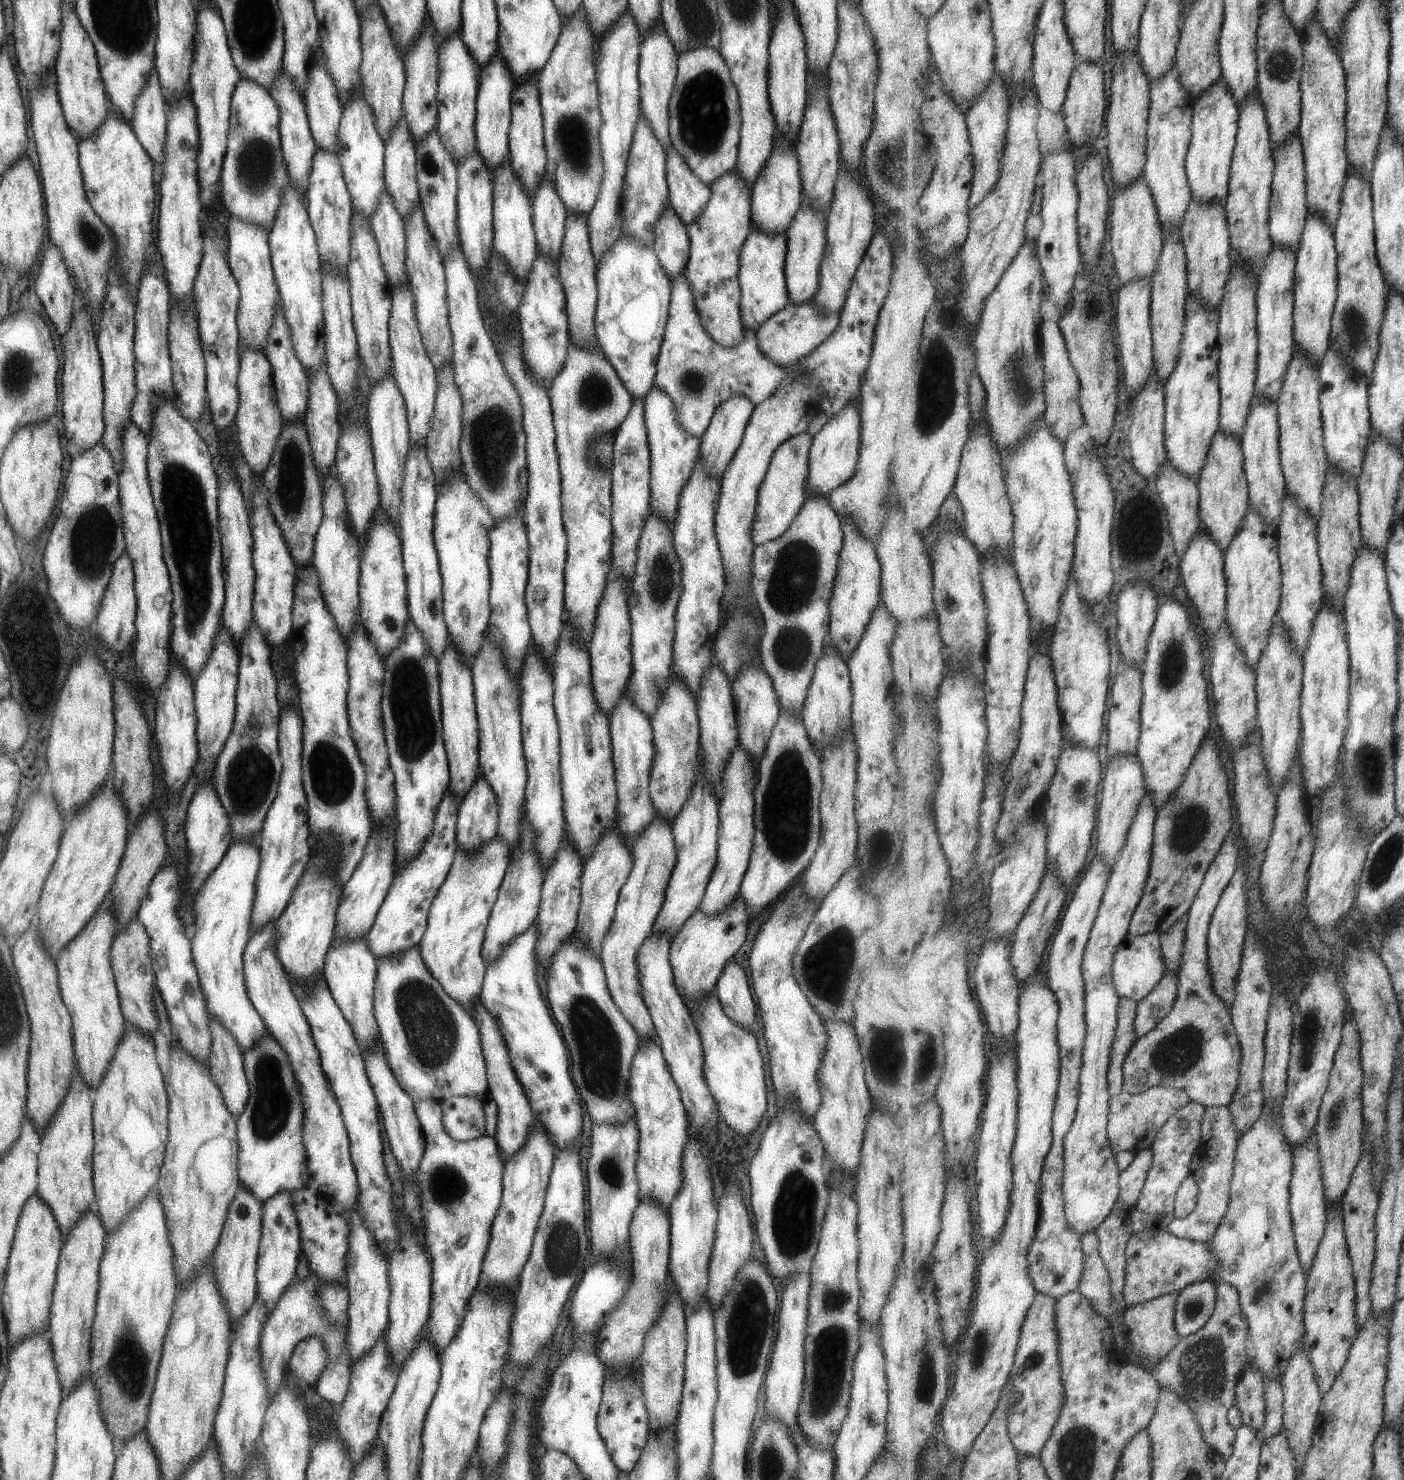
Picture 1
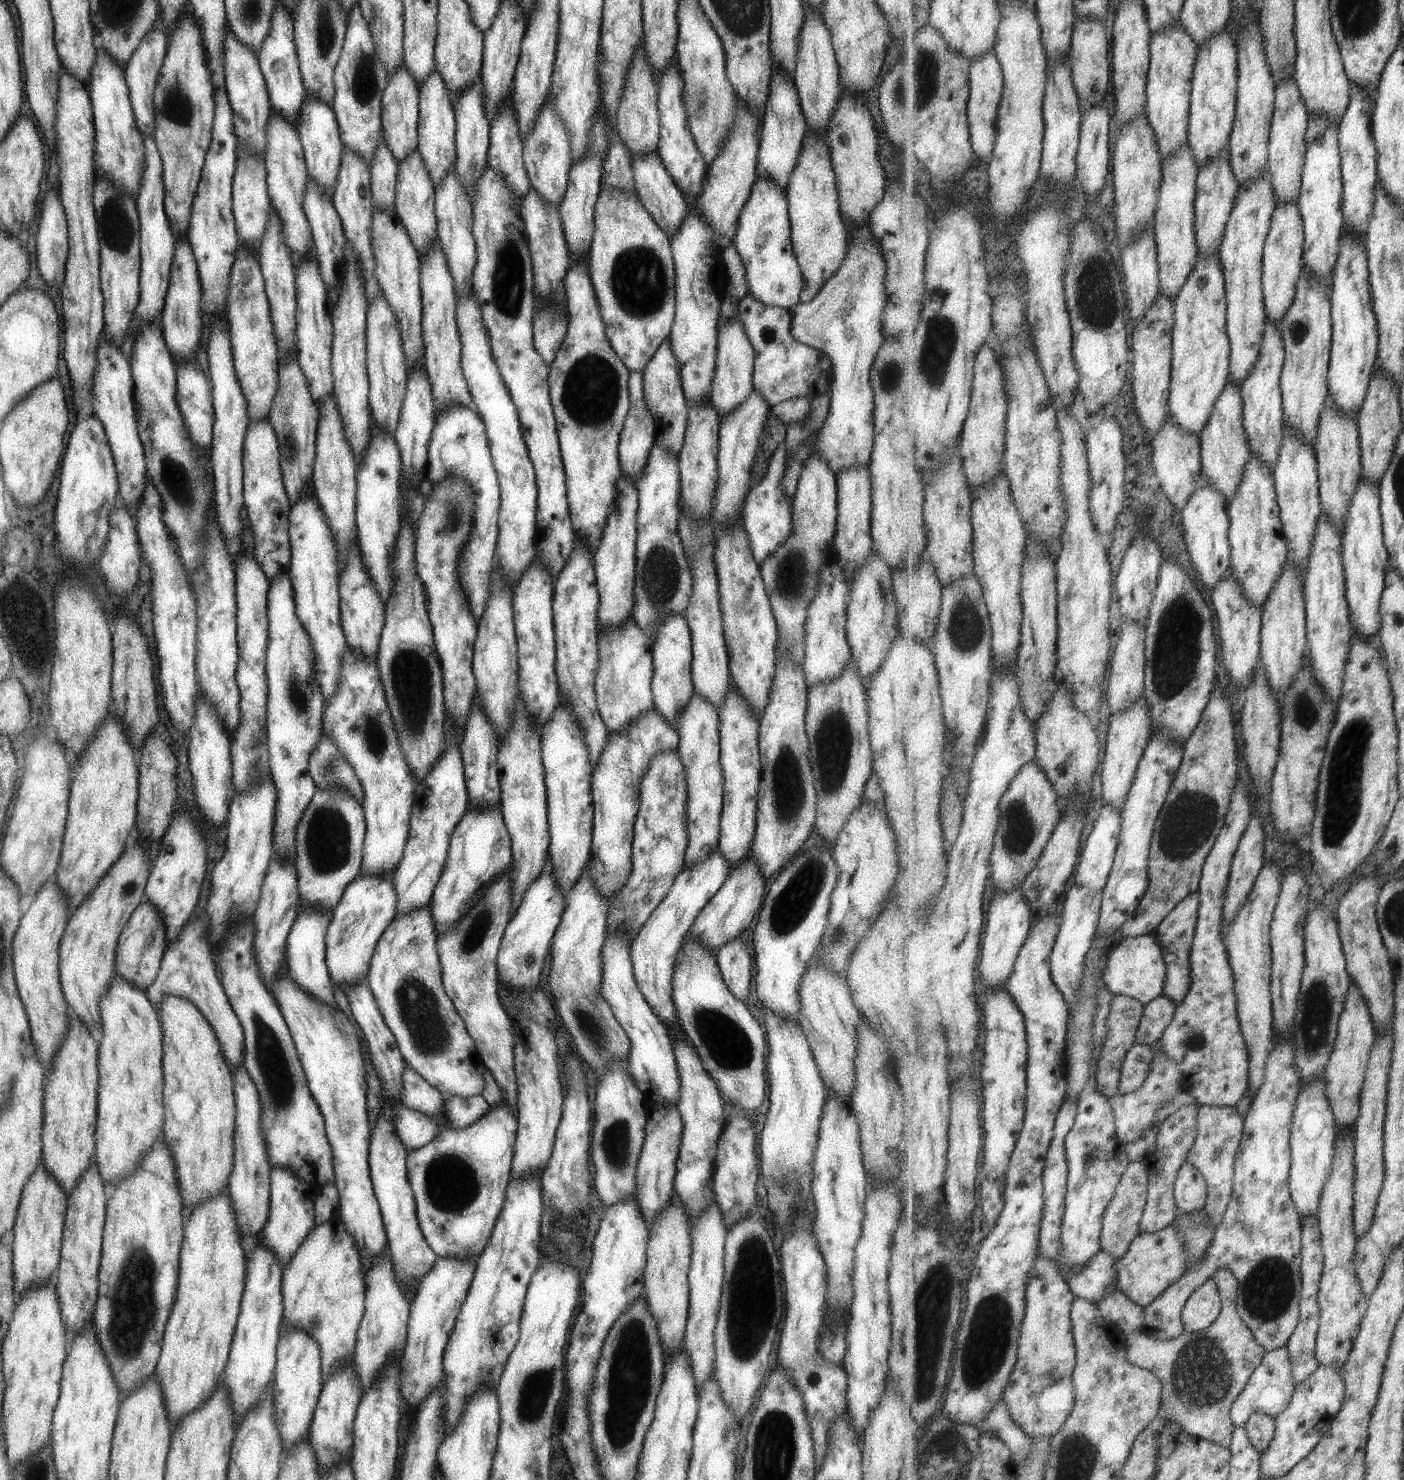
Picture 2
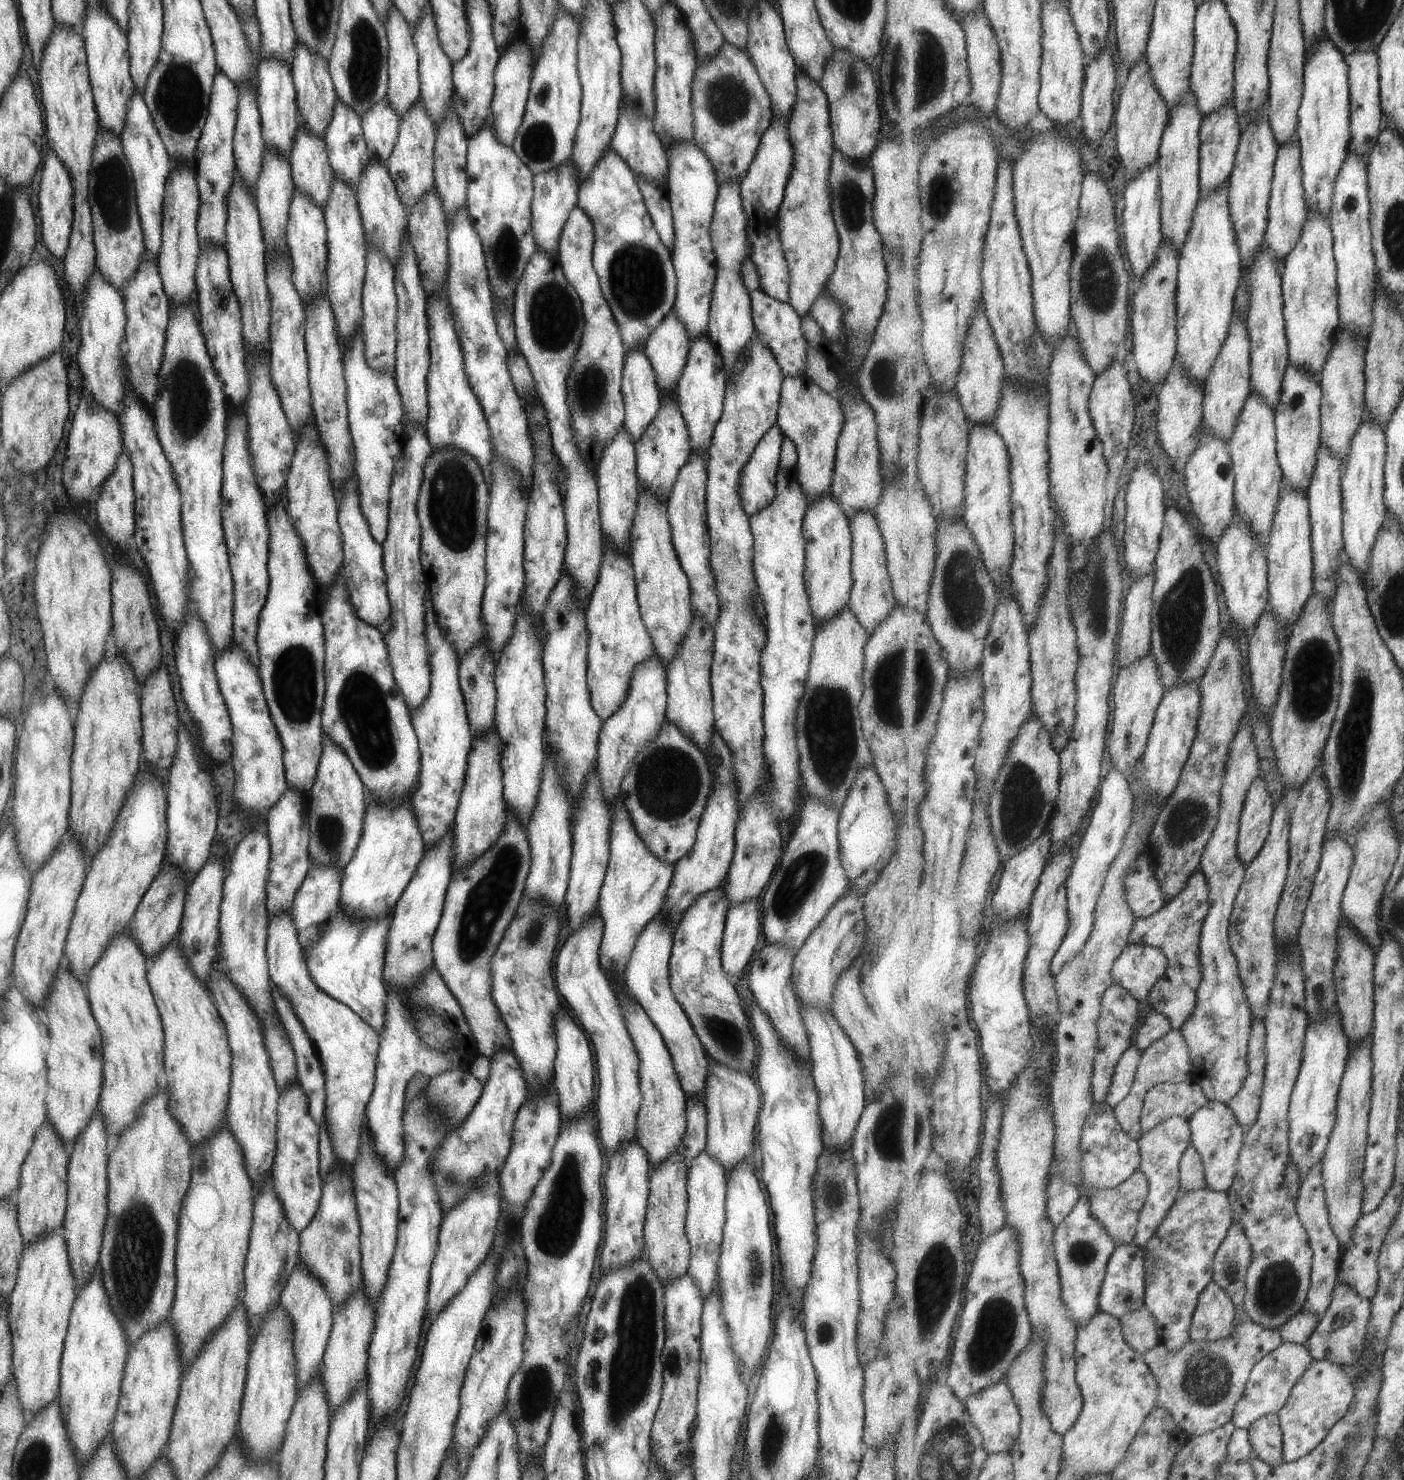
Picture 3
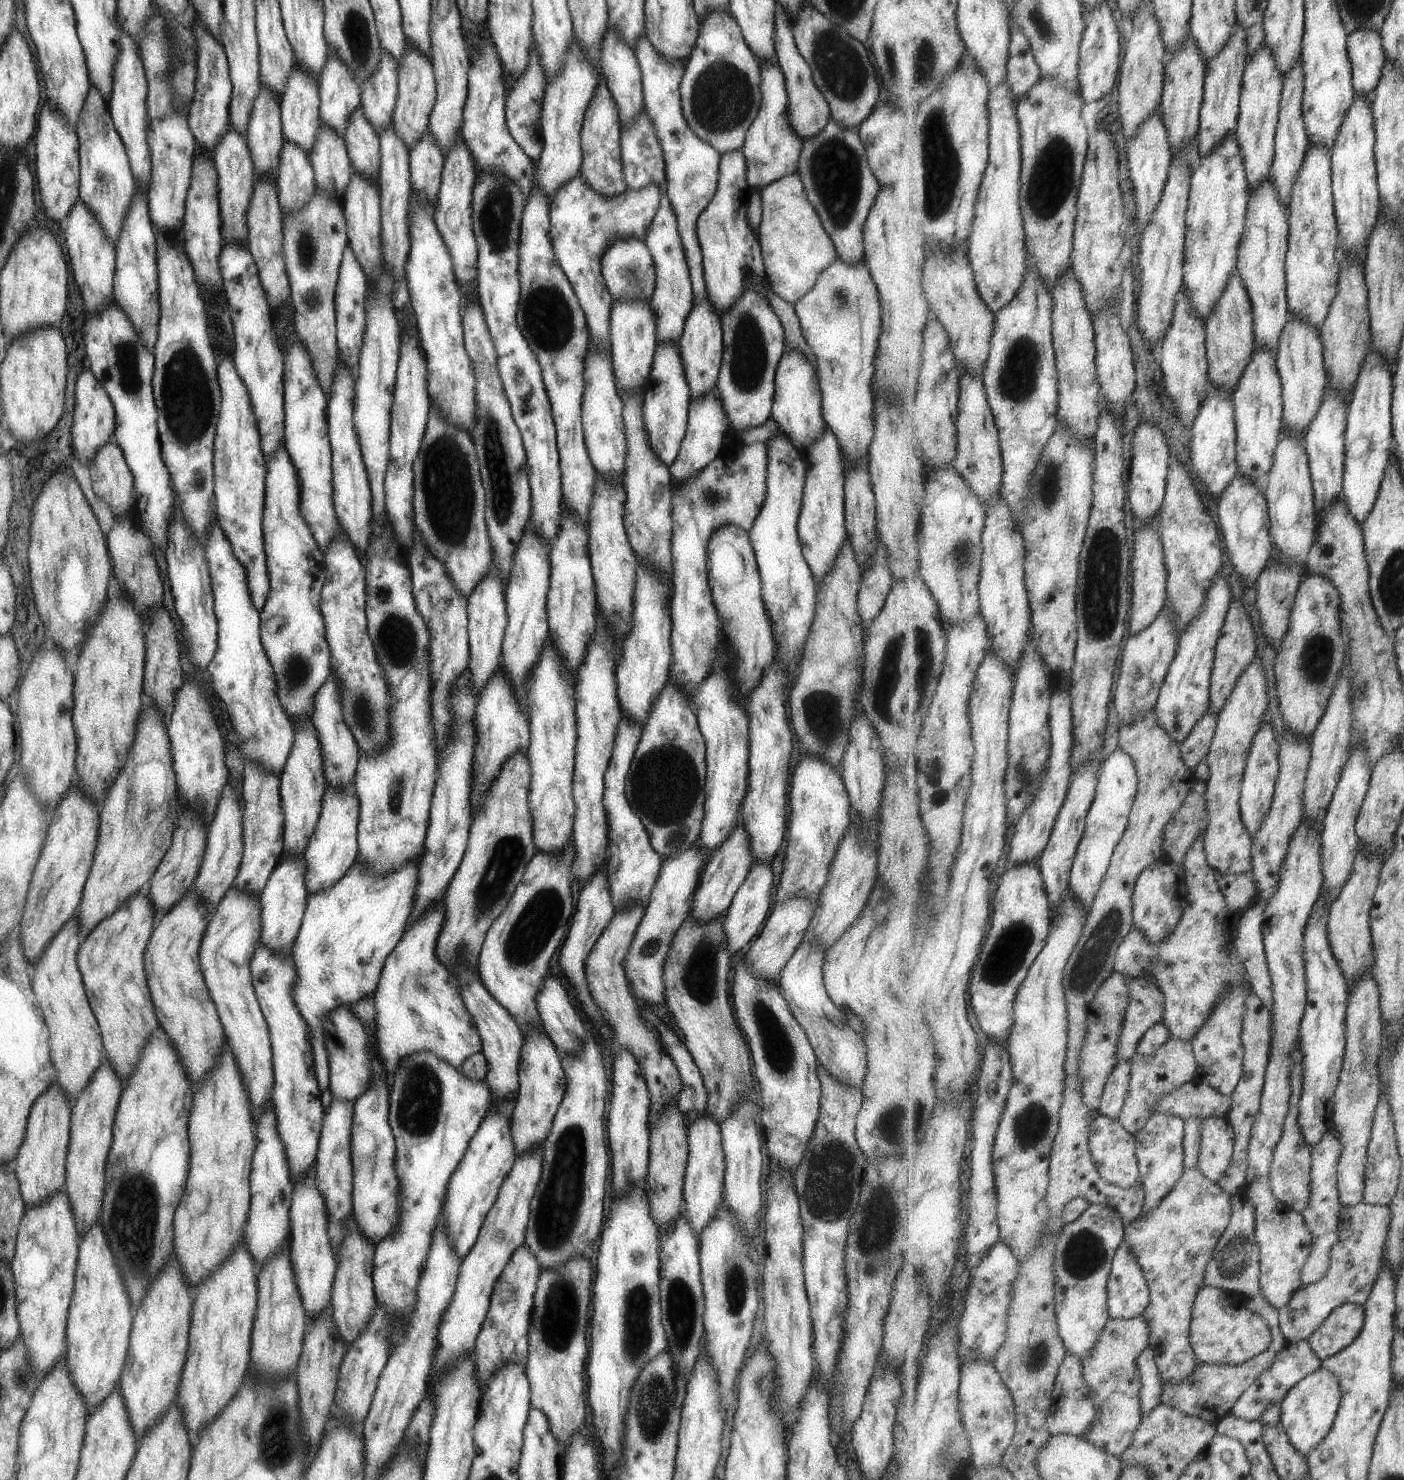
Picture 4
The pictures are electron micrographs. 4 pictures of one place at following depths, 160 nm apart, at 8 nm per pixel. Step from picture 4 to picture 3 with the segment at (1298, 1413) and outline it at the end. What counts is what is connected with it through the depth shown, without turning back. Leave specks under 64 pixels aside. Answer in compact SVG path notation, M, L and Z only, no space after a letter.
M1327 1359L1313 1361L1293 1387L1287 1404L1278 1412L1284 1438L1282 1455L1285 1464L1298 1461L1317 1449L1335 1424L1350 1412L1353 1402L1354 1384L1351 1374Z

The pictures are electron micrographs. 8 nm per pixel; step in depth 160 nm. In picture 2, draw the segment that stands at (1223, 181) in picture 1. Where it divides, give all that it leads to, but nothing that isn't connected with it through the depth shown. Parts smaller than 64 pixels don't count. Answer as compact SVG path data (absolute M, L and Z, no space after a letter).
M1223 30L1215 34L1205 46L1198 48L1198 61L1195 64L1190 109L1191 150L1199 162L1199 171L1207 162L1215 160L1223 150L1230 150L1230 135L1234 130L1238 105L1238 47L1233 34Z

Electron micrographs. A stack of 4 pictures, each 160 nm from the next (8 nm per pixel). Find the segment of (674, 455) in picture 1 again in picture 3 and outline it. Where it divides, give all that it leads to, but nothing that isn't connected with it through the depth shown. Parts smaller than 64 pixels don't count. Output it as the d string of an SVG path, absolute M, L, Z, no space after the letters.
M672 310L646 338L642 351L653 369L655 386L660 394L676 388L687 360L690 342L683 323Z

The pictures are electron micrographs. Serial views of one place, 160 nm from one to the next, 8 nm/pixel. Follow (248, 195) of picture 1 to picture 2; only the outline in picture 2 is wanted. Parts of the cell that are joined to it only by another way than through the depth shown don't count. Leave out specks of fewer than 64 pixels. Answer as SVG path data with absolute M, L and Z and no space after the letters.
M227 25L221 52L223 52L224 88L233 114L233 132L237 138L237 146L247 144L247 146L251 146L251 150L255 154L264 156L263 140L265 140L265 134L263 133L263 125L267 123L267 111L269 111L270 104L255 50L241 44L239 38L235 38L235 34L231 33L231 28Z

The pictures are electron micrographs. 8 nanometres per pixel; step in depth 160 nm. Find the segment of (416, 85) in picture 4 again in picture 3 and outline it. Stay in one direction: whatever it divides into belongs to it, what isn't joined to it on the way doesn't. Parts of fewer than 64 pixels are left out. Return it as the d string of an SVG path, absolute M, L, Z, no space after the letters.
M417 98L407 109L407 112L401 116L395 144L385 162L399 200L407 209L410 209L421 198L421 195L434 184L434 158L432 155L434 136L433 123L428 117L423 103Z

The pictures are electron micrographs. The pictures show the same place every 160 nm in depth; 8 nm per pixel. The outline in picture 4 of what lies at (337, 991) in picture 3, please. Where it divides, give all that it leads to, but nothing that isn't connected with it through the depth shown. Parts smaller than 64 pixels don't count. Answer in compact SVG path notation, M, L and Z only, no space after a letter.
M418 858L387 875L379 875L354 862L330 889L309 894L306 898L306 907L290 952L296 966L292 997L309 1029L312 1067L321 1093L328 1088L328 1060L322 1037L322 1024L339 1005L356 1003L373 994L376 989L384 960L406 929L406 918L411 910L417 880L417 865Z

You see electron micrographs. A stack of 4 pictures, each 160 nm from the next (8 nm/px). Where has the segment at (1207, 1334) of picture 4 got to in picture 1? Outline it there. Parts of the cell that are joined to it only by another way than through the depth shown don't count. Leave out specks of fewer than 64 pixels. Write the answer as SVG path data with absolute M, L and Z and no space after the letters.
M1205 1281L1188 1286L1176 1302L1175 1326L1182 1337L1199 1332L1214 1315L1218 1300L1217 1283Z

